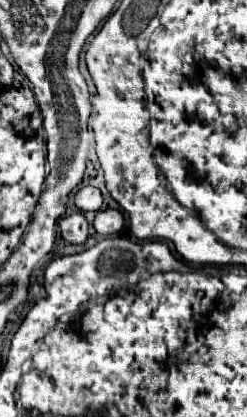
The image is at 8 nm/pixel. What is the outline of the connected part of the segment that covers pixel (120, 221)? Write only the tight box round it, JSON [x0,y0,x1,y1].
[94,209,124,235]

